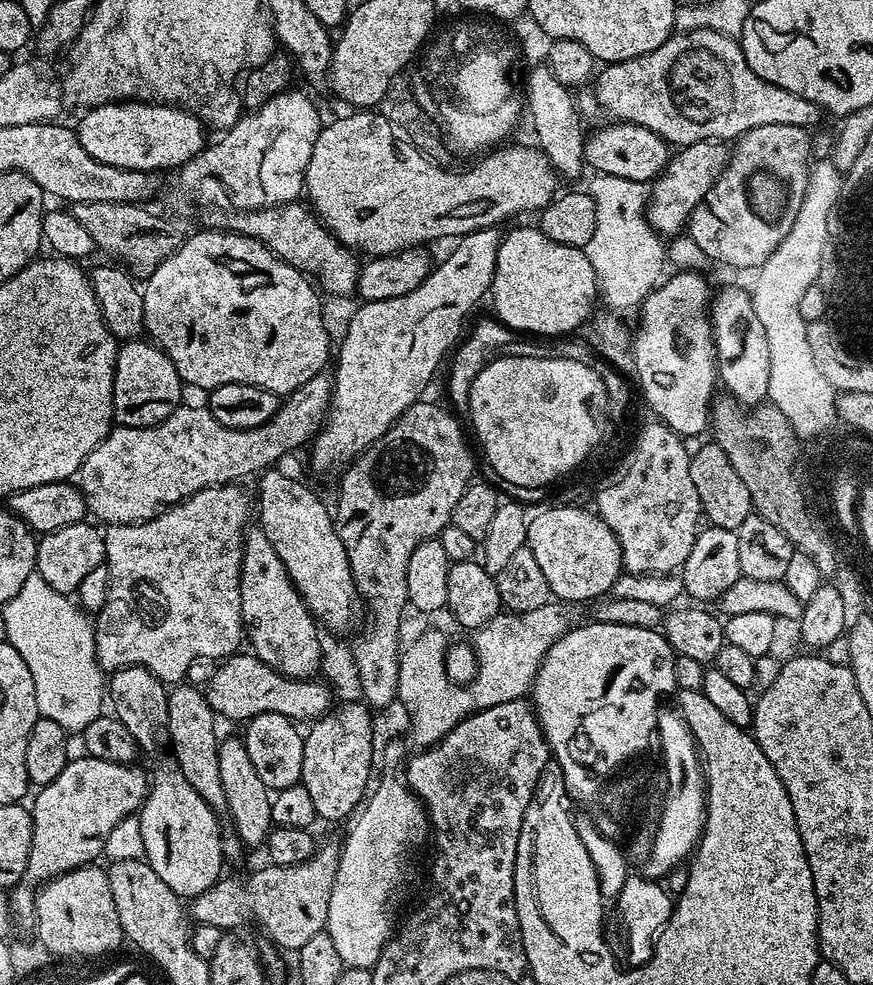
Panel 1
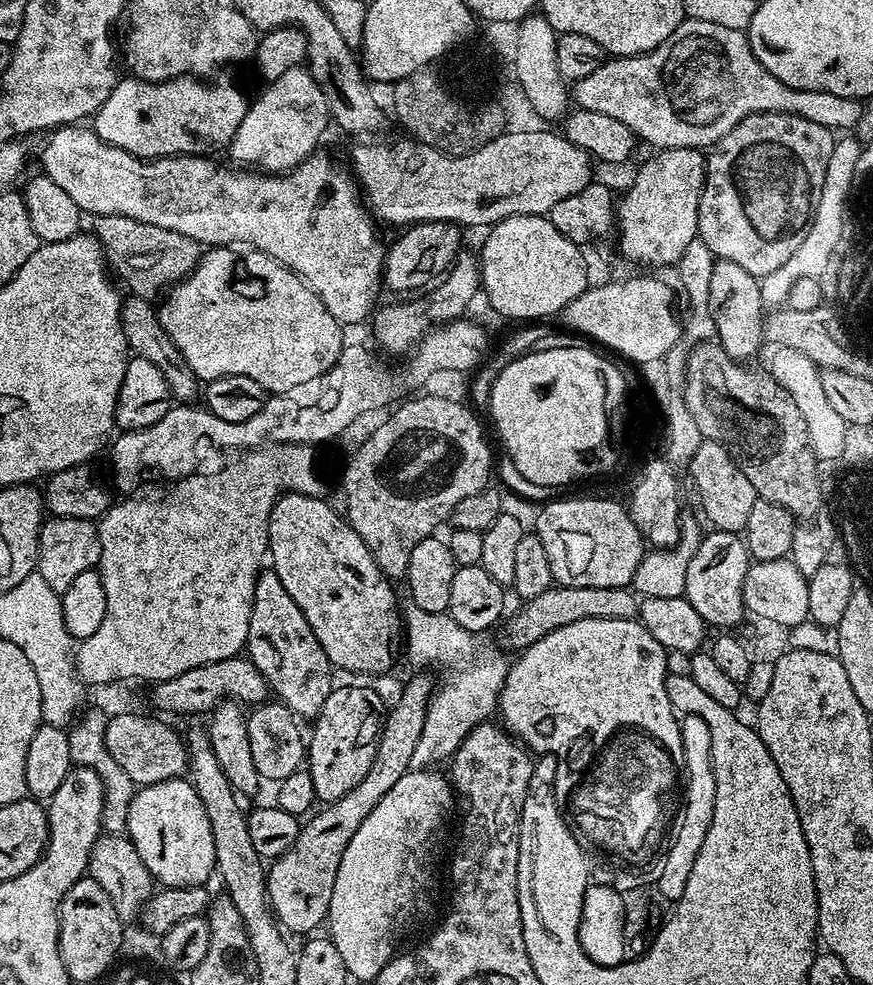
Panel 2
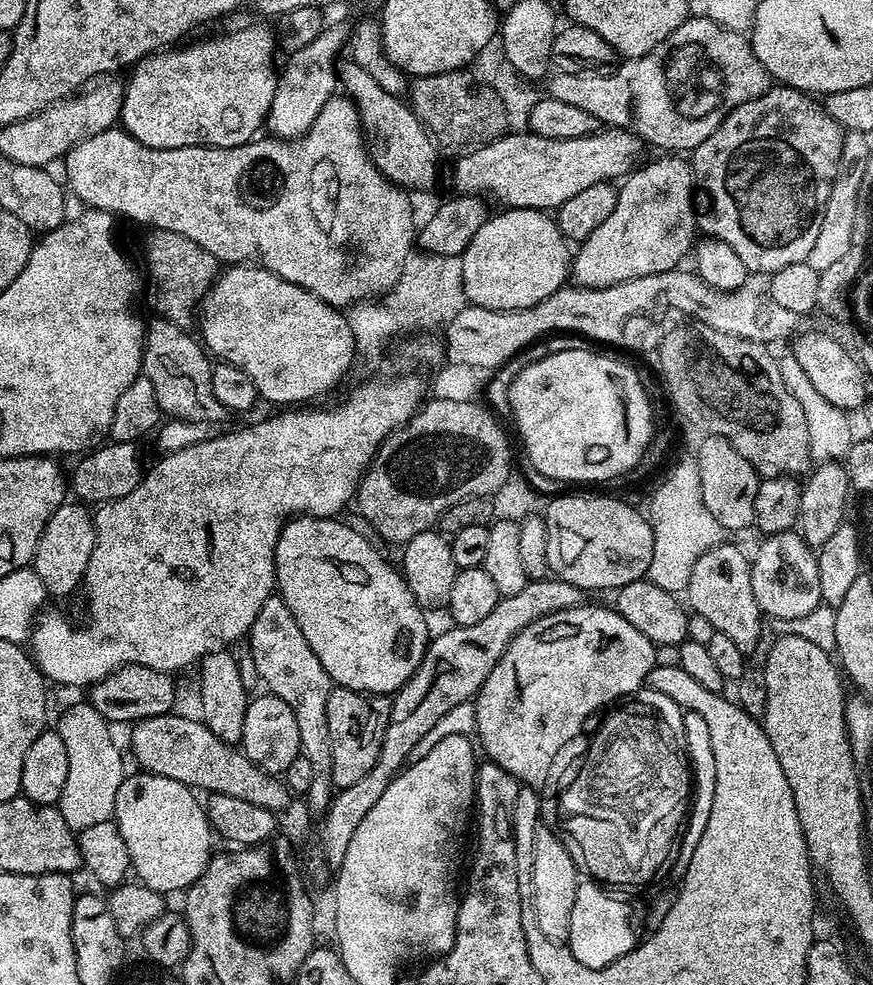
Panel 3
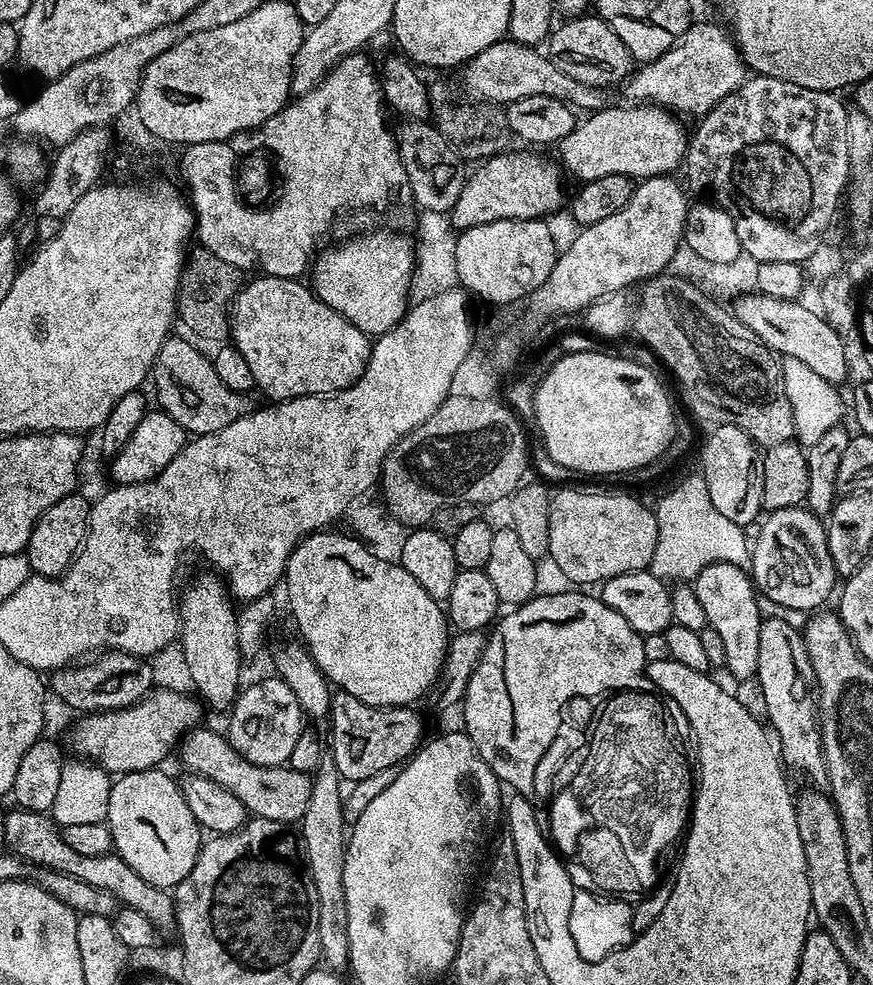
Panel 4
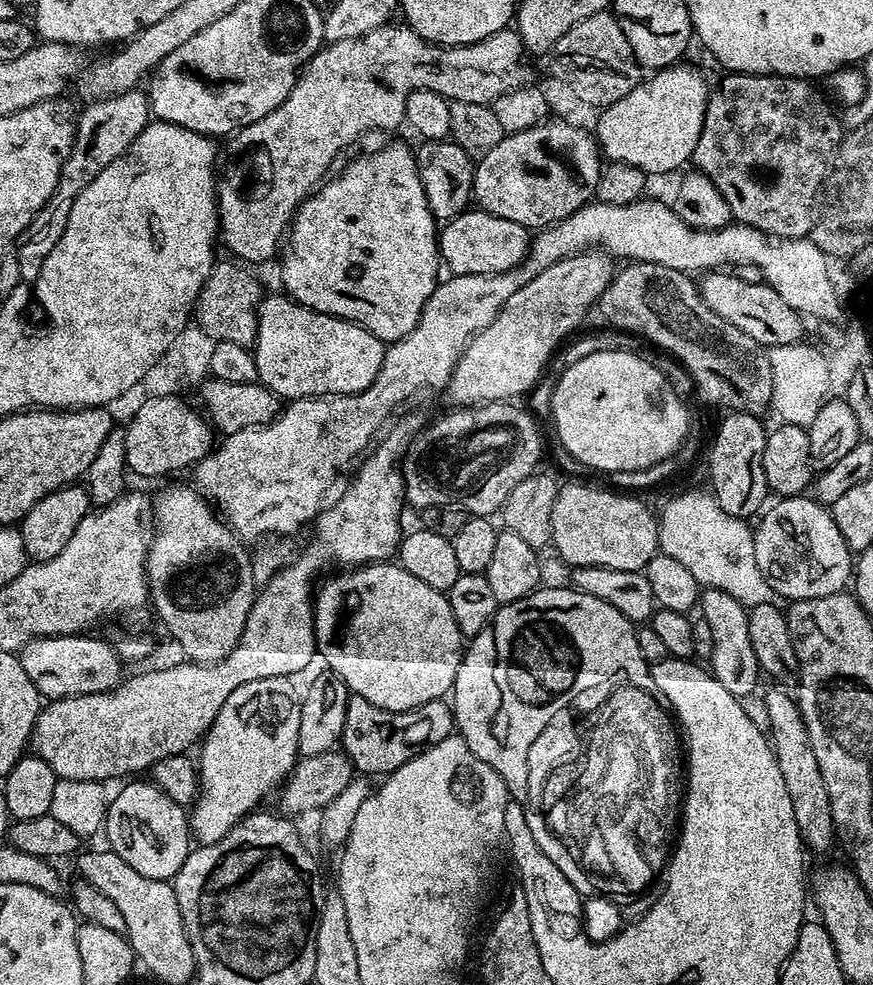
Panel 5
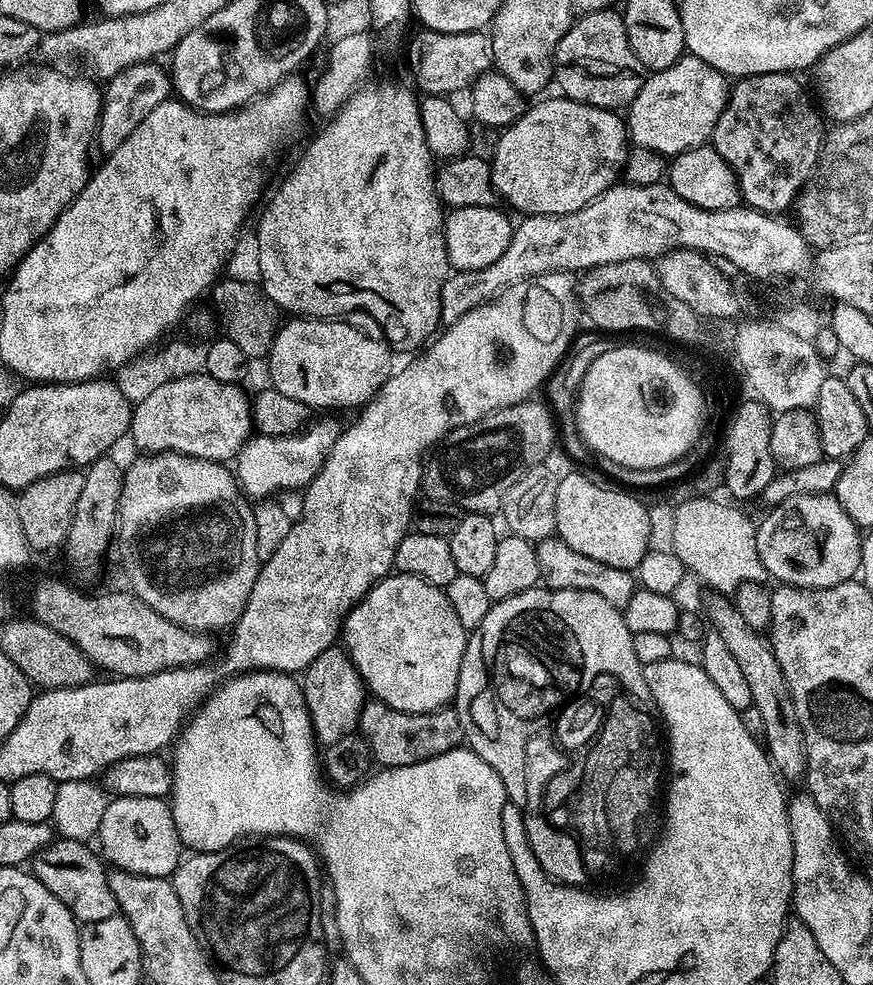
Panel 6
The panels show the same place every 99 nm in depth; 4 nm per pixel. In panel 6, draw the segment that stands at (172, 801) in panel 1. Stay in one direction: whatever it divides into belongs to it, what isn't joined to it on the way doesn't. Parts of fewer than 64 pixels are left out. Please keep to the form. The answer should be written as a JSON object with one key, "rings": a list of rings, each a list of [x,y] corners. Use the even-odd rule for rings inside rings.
{"rings":[[[129,796],[109,799],[106,814],[102,814],[99,840],[103,859],[113,869],[122,872],[168,878],[176,871],[182,859],[180,835],[174,826],[172,809],[167,799]]]}

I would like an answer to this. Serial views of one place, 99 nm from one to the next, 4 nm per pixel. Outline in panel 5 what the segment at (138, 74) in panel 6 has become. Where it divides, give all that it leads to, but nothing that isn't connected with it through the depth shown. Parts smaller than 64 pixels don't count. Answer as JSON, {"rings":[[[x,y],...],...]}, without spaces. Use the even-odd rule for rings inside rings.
{"rings":[[[133,90],[123,92],[117,96],[107,96],[104,100],[93,100],[81,114],[80,120],[75,121],[76,137],[72,140],[72,149],[62,166],[62,174],[58,178],[58,186],[54,194],[34,214],[30,226],[25,230],[14,248],[14,255],[18,258],[18,274],[21,281],[35,282],[50,250],[58,246],[58,238],[62,238],[62,230],[66,230],[68,215],[72,209],[72,200],[114,162],[114,158],[121,156],[125,150],[142,134],[144,127],[150,123],[150,105],[148,97],[143,91]]]}

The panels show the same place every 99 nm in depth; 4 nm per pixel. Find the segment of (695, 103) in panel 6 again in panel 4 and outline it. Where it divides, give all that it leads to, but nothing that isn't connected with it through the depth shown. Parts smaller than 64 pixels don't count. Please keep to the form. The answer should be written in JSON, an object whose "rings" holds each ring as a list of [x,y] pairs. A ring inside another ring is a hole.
{"rings":[[[632,102],[627,106],[629,108],[605,106],[599,112],[585,115],[576,128],[559,142],[558,160],[567,175],[569,172],[570,175],[577,176],[577,181],[583,182],[594,178],[606,178],[606,174],[626,174],[631,176],[633,181],[639,182],[649,180],[651,176],[675,173],[675,168],[677,171],[683,165],[690,136],[687,131],[684,133],[683,126],[679,124],[681,121],[667,107],[660,107],[651,102]]]}

